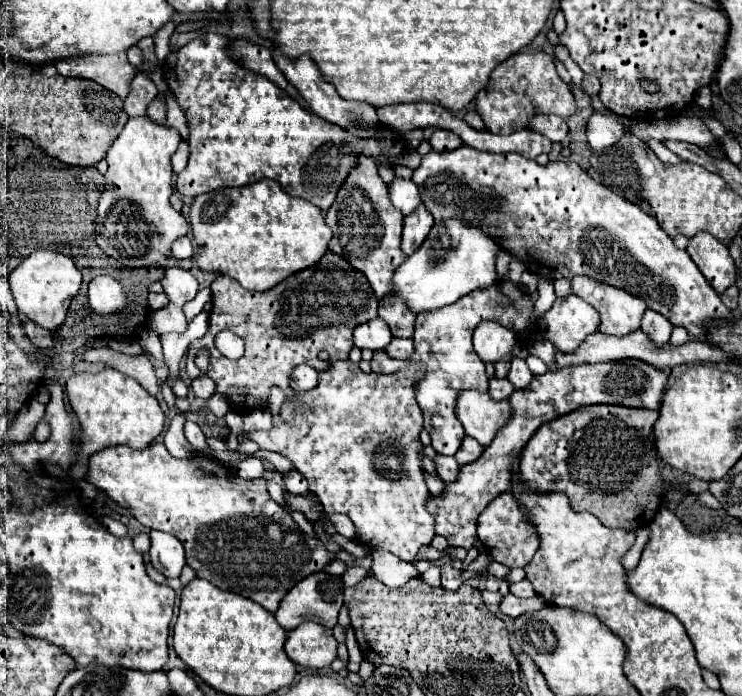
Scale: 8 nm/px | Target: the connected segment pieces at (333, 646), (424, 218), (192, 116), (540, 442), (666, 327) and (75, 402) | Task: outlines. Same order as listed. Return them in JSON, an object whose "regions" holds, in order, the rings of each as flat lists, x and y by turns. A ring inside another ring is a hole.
{"regions":[[[305,621,289,633,285,653,303,669,323,669,335,661,337,645,339,643,329,629,313,621]],[[419,205,411,215,403,217,403,239,401,249,405,255,411,255,421,247,425,237,429,235,429,229,433,227,433,217,429,211,425,211,423,205]],[[205,33,189,45,173,51,167,61,167,83,171,93,175,95,179,107,185,111,189,123,189,163,177,175,177,191,185,197,197,197,201,193,221,188,239,188,259,181,263,177,275,179,287,195,301,197,313,205,317,205,323,213,335,201,341,183,349,175,359,155,373,157,383,163,393,163,399,153,403,153,403,141,399,133,381,129,379,139,357,139,343,131,341,127,323,121,315,113,305,111,295,99,291,99,285,91,281,91,275,83,271,83,263,75,255,75,253,71,243,69,227,55,227,39,217,33]],[[589,405,557,417,537,429,521,453,521,479,537,491,565,491,575,511,593,513,605,527,635,531,653,521,665,495,665,483,655,453,653,423,659,413,621,405]],[[645,311,643,315,643,323,641,323,641,331,649,337,651,343,655,345,665,345,671,337,671,331,673,331,673,325,663,317,663,315,657,315,657,311]],[[107,367,95,375,77,373,69,377,65,385,65,393,83,431,81,451,85,457,113,445,145,449,163,431,165,415,163,415,163,409,159,407,159,401,151,397,135,379,115,369]]]}

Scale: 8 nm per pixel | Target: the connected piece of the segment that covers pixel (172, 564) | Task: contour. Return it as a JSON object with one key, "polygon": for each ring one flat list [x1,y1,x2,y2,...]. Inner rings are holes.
{"polygon":[[151,531,151,563,159,569,165,577,179,577,181,569,185,567,185,551,181,543,163,531]]}

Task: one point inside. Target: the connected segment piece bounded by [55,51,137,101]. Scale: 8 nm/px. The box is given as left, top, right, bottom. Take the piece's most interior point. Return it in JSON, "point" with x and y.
{"point":[113,72]}

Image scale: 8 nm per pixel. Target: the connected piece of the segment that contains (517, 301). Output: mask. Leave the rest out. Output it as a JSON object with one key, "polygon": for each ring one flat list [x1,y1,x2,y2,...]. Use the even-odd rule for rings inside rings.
{"polygon":[[501,279,497,285,487,287,487,289,477,289,461,297,453,305,417,315,417,325,415,325,415,335,413,335,415,351,409,361,429,365,425,379,415,387,415,395,425,417,425,429,431,435,431,447,439,455,455,455,465,437,465,431,455,415,455,403,459,395,457,391,475,389,475,391,487,393,489,389,486,365,479,359,471,343,471,335,475,327,483,319,493,319,513,329,517,335,521,335,527,331,525,327,529,325,531,311,533,311,531,297,519,287,515,287,513,283]]}

